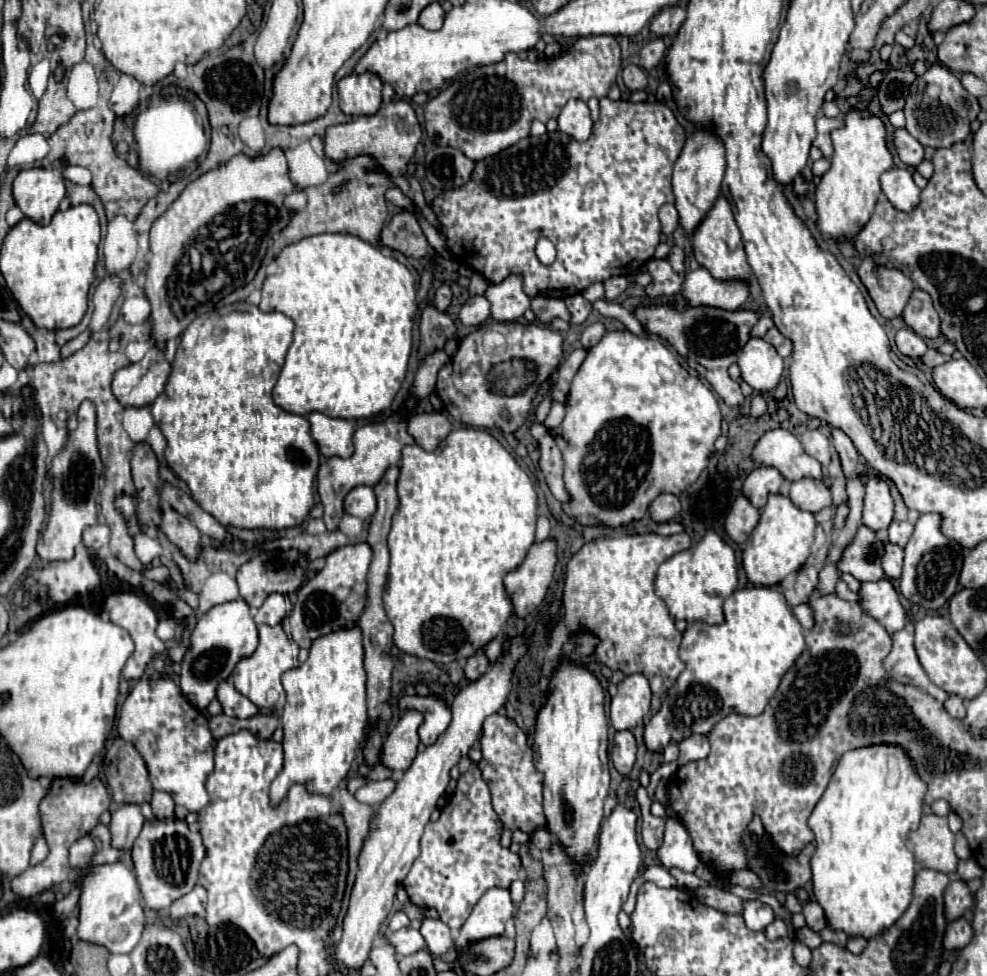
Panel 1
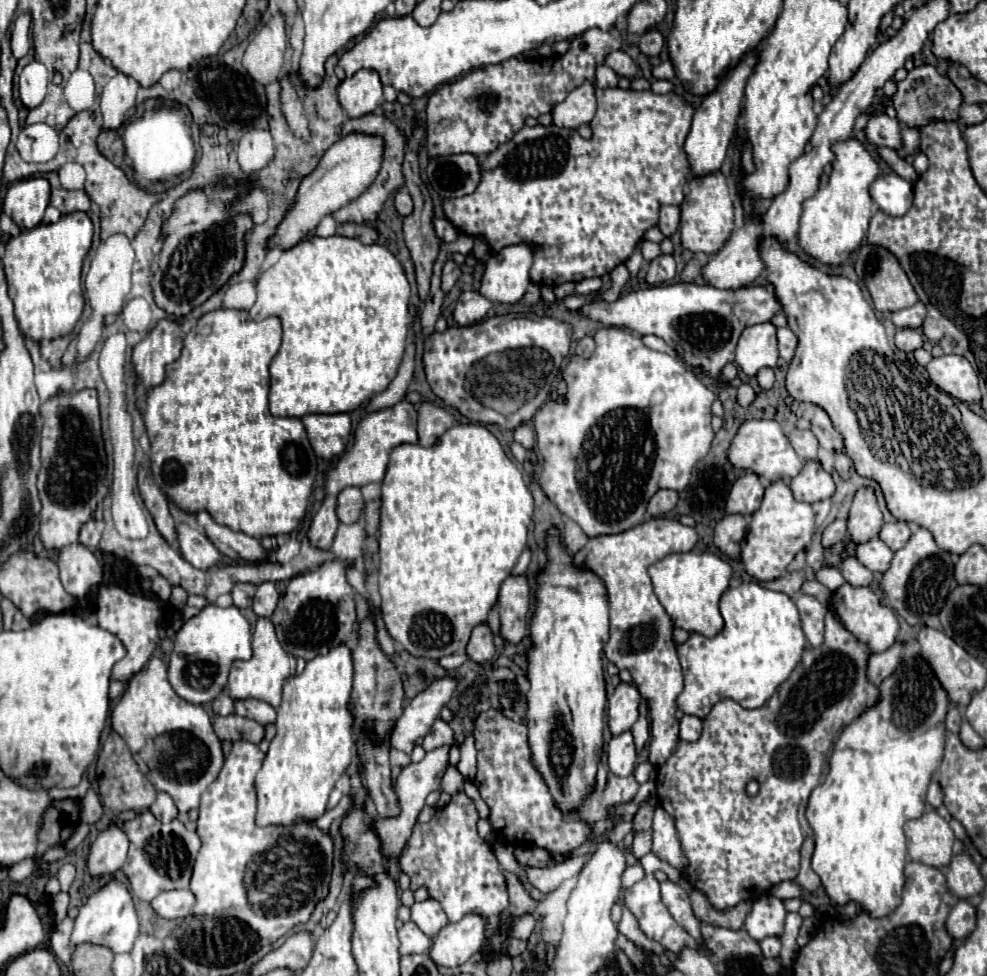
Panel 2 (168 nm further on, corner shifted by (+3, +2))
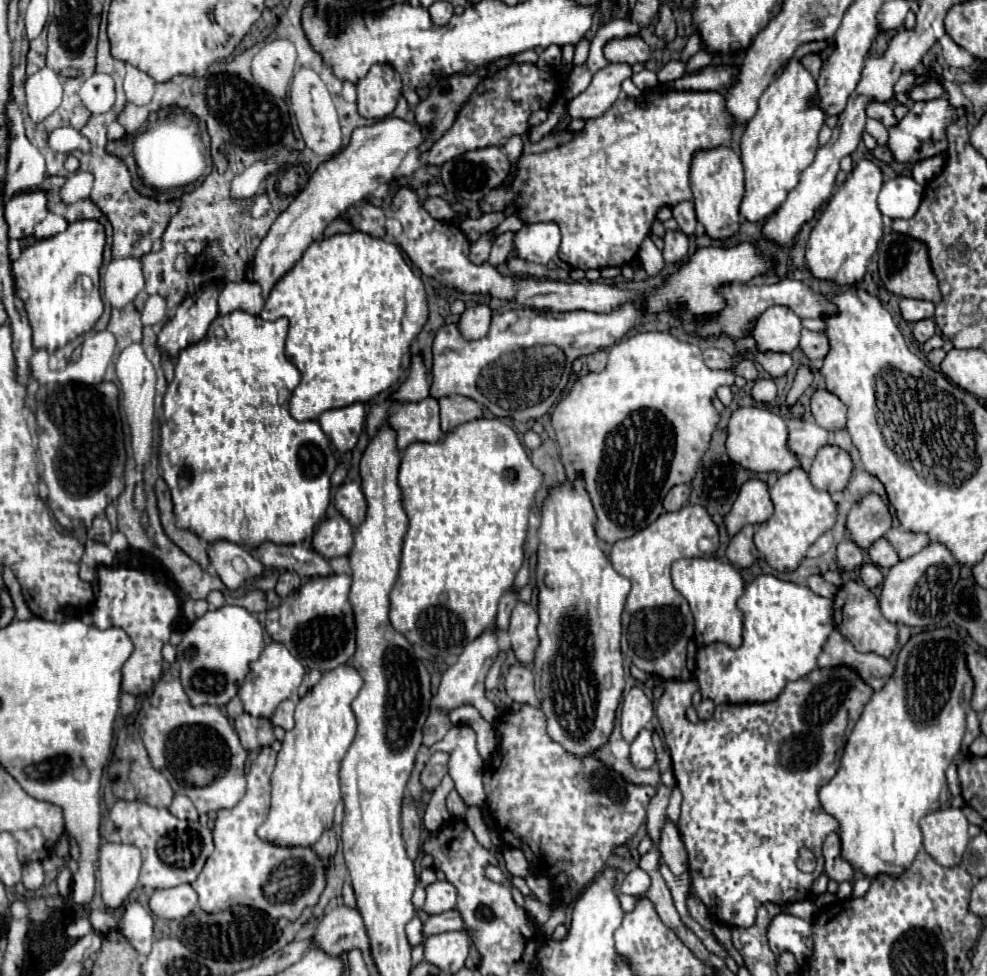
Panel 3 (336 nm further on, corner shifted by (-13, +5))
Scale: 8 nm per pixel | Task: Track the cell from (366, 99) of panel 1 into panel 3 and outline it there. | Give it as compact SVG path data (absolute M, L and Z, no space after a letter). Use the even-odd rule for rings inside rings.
M378 63L372 65L368 75L360 83L356 83L356 87L358 87L358 113L366 119L384 119L392 115L392 111L396 109L396 101L402 95L400 75L390 65L378 65Z

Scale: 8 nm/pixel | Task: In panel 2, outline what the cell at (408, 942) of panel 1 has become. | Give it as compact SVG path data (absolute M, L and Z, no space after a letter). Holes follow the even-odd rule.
M406 922L402 928L398 928L398 938L400 938L400 954L428 952L432 944L432 940L414 922Z

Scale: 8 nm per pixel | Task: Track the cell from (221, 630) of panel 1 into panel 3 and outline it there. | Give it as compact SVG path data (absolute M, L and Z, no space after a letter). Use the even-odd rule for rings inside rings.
M224 605L216 611L208 611L183 633L178 643L178 665L180 681L190 699L190 705L214 705L222 707L232 697L236 697L240 685L244 683L250 663L258 659L264 641L262 627L258 619L244 607Z

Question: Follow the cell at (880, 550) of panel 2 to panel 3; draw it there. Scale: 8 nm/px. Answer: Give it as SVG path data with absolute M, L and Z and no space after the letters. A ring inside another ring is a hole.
M878 539L872 543L872 547L868 549L868 555L872 559L872 563L876 567L882 567L882 569L890 569L892 565L896 565L900 559L898 559L898 553L894 551L894 547L888 543L888 539Z

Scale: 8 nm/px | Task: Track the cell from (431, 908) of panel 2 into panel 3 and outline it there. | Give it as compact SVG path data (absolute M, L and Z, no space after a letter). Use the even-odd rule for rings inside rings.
M434 881L426 887L426 903L424 903L424 911L428 915L438 915L444 913L448 909L456 907L456 889L452 883L448 881Z

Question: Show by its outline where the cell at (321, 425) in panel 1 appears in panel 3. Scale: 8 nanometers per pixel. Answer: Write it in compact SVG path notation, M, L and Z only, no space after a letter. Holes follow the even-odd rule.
M352 403L340 409L330 409L324 411L318 419L322 431L328 435L328 439L332 441L332 445L346 453L350 451L362 429L364 429L364 405L362 403Z

